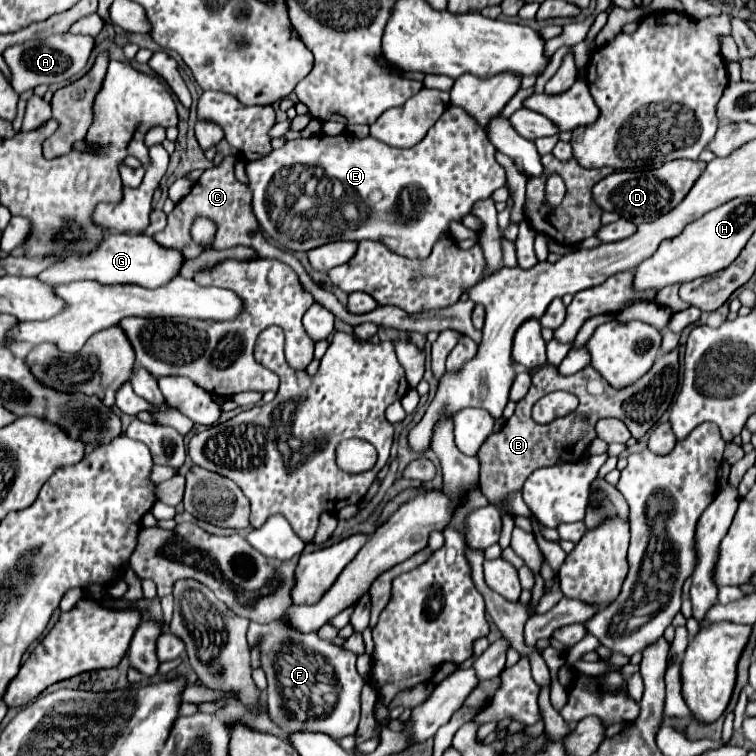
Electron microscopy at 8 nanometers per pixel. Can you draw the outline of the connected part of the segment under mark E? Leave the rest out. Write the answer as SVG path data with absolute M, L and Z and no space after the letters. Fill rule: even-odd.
M449 107L445 111L445 115L439 119L439 123L435 123L431 127L431 131L427 131L427 135L411 149L395 149L387 143L381 143L373 137L365 137L365 139L359 139L355 135L349 135L349 133L341 133L337 137L329 137L329 135L315 135L315 137L309 137L309 139L293 139L289 141L285 147L269 153L267 157L263 159L255 159L255 161L247 161L245 165L245 173L247 173L247 187L251 189L253 193L253 199L251 199L251 209L253 209L253 215L257 217L259 225L263 227L263 231L275 241L279 243L281 247L285 247L287 251L309 251L309 249L315 249L319 245L325 245L325 243L331 243L331 241L363 241L363 239L371 239L371 241L383 241L393 253L397 255L403 255L407 259L427 259L427 255L431 253L431 247L441 239L441 237L453 237L451 235L451 221L463 221L465 215L471 213L471 207L481 201L481 199L487 199L493 195L495 189L503 187L507 177L505 177L505 169L495 161L495 147L493 143L487 139L487 133L459 107ZM307 187L315 187L315 193L307 193ZM399 197L401 197L401 217L397 217L395 209L399 207Z

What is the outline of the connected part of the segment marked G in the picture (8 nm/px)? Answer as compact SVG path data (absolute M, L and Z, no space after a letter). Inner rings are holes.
M111 233L99 249L95 249L89 255L83 257L69 257L63 261L57 261L53 267L45 269L39 279L45 283L71 283L71 281L83 281L83 279L95 279L99 283L137 283L143 287L159 287L163 283L169 283L175 279L187 259L183 259L181 251L159 247L153 237L145 233Z

